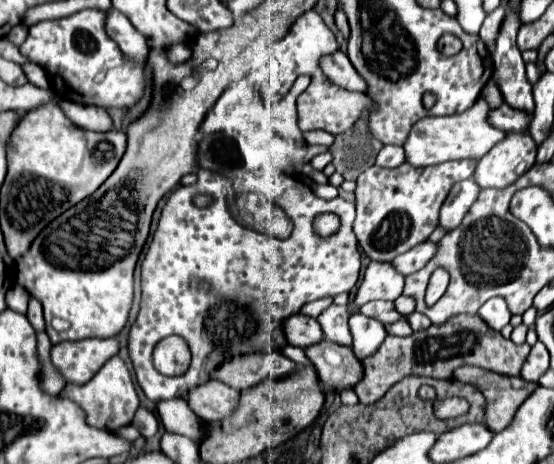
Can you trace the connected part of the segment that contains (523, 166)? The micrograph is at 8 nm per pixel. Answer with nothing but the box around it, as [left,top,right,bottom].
[474,132,536,188]

